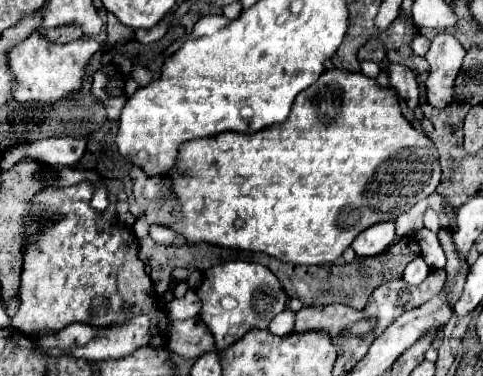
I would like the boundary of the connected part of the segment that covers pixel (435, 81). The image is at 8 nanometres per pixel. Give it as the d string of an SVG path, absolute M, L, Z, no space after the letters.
M437 34L431 42L429 52L425 54L431 64L431 76L427 80L427 100L429 104L443 108L451 102L453 82L461 68L465 56L465 48L451 34Z

